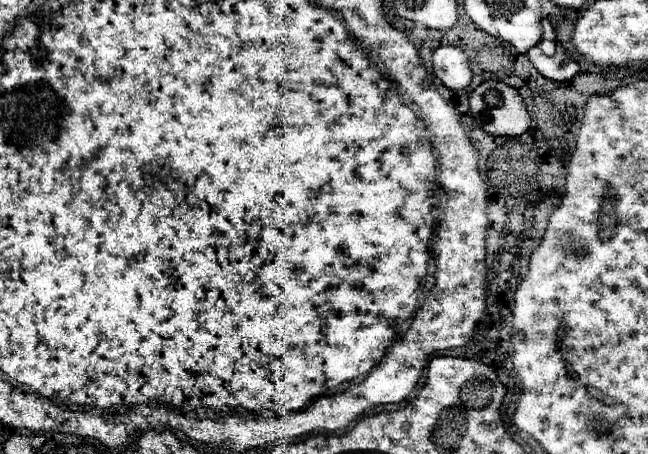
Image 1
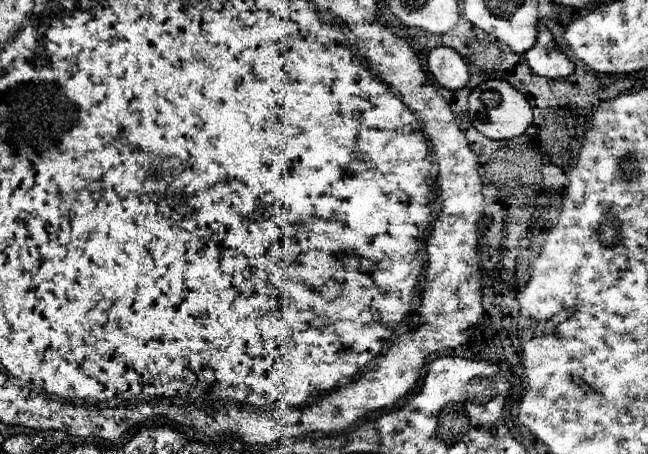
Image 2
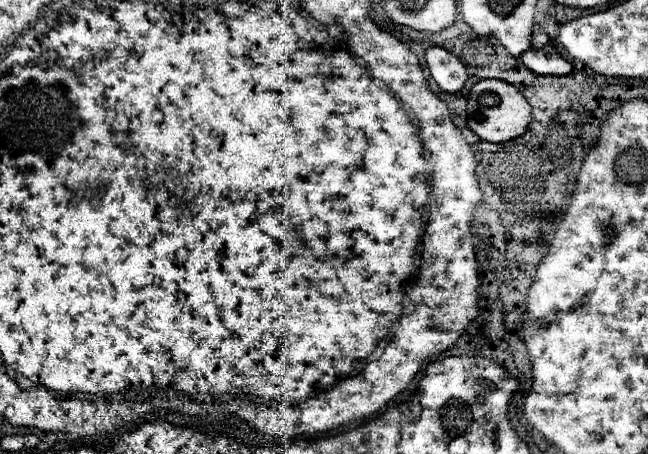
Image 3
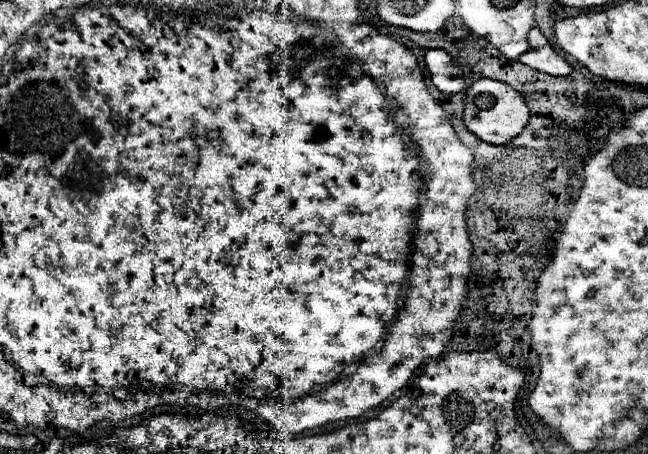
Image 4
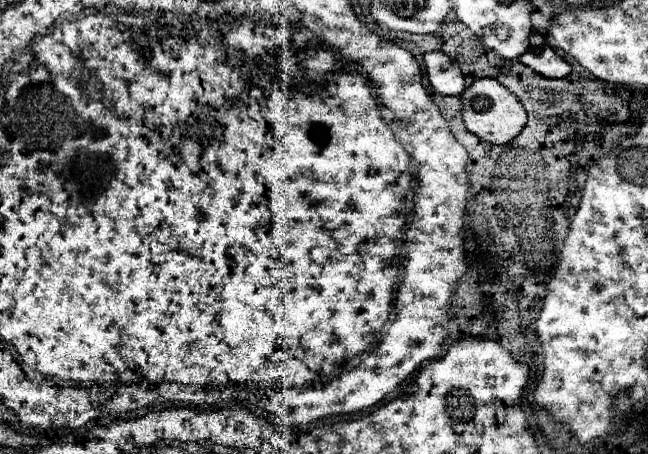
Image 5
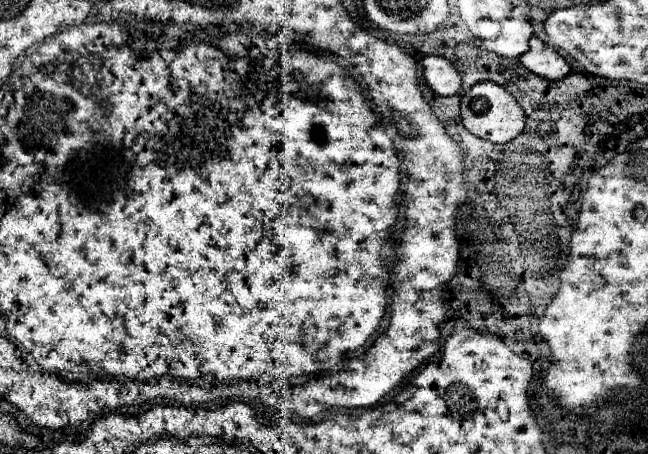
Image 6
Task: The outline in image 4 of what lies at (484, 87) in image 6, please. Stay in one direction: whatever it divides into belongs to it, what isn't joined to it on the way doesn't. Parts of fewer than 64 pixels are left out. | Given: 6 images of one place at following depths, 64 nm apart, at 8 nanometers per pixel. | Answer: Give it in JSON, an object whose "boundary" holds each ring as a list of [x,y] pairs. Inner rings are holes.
{"boundary":[[[480,78],[472,82],[472,86],[466,90],[466,108],[464,108],[464,122],[472,134],[476,134],[480,140],[490,144],[506,144],[514,136],[518,136],[524,126],[528,124],[528,108],[522,100],[522,96],[512,90],[508,84]]]}

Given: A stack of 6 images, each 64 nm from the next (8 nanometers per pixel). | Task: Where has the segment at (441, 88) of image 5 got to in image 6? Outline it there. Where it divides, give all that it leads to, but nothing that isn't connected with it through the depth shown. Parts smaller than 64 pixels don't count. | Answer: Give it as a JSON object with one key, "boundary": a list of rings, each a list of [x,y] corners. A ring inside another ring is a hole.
{"boundary":[[[424,56],[424,80],[436,96],[454,96],[460,92],[460,76],[442,56]]]}

